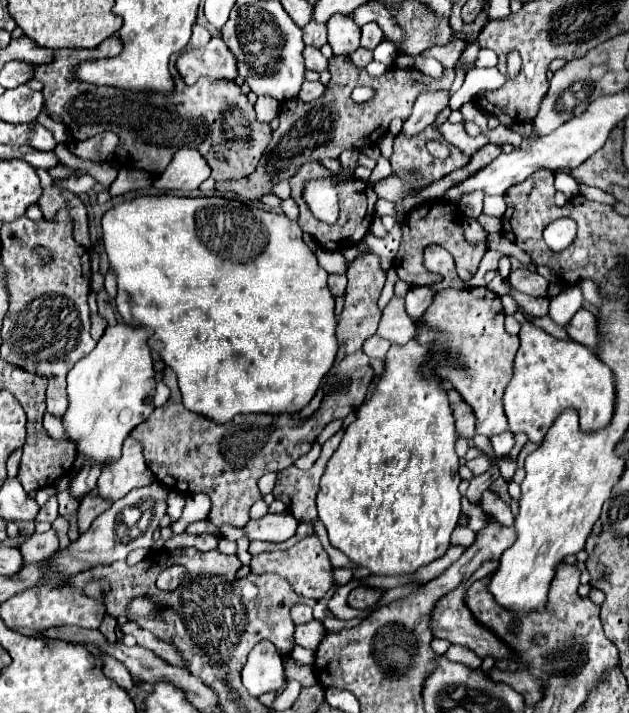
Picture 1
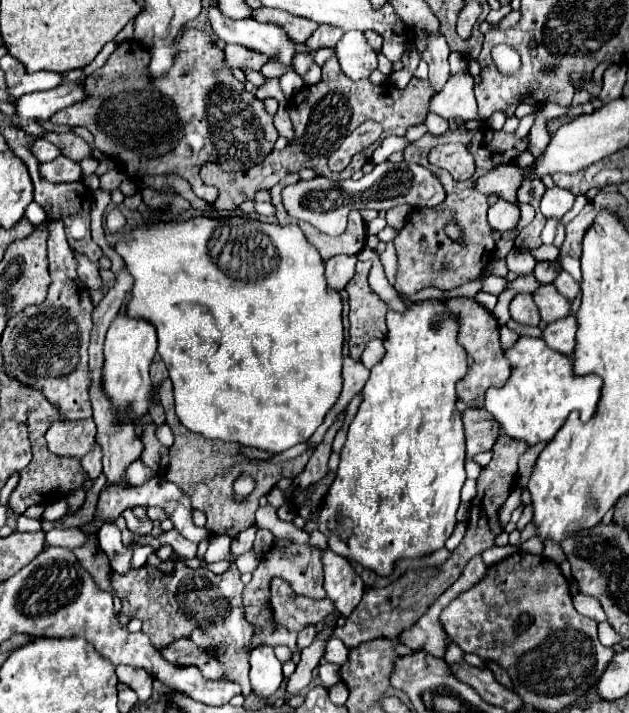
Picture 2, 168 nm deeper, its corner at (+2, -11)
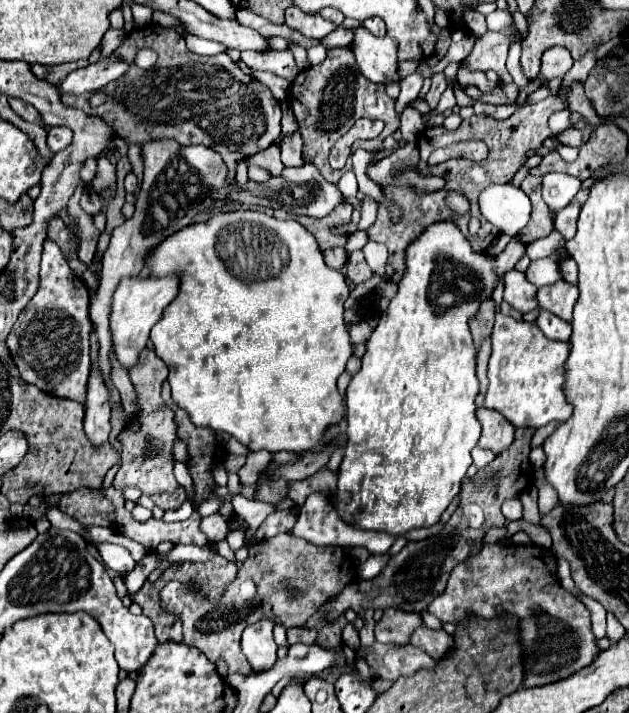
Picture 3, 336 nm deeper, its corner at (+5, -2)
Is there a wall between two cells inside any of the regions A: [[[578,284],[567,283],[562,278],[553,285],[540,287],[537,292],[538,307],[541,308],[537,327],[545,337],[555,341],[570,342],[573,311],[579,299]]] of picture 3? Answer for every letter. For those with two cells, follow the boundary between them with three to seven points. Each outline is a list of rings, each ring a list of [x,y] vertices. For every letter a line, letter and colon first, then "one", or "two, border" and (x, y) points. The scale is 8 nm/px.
A: two, border (541, 310), (545, 309), (553, 312), (570, 323)

